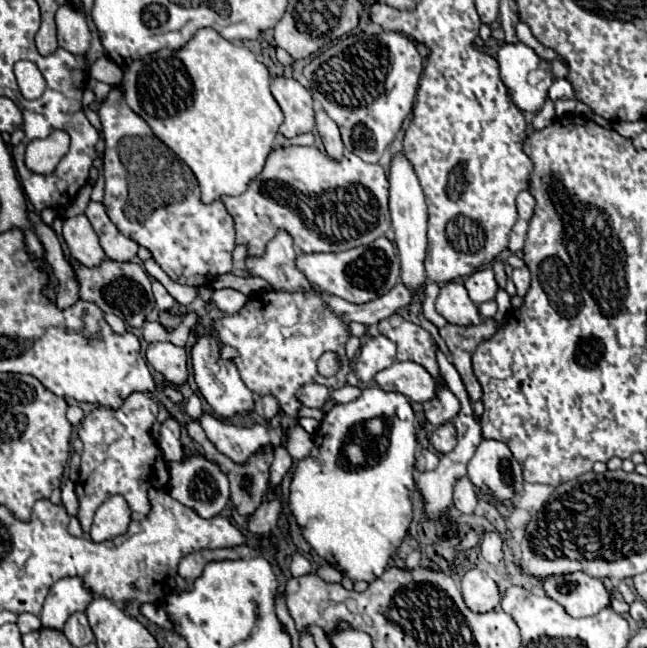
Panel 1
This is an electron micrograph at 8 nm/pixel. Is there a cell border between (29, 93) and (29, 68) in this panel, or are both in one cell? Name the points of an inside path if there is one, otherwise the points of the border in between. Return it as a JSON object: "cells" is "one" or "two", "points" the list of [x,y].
{"cells":"one","points":[[27,93]]}

